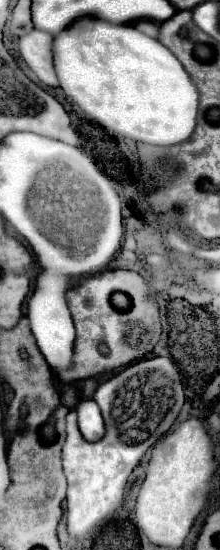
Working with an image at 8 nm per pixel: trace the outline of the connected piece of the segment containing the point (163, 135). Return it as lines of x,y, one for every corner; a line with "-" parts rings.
89,16
75,20
53,40
53,66
63,92
107,132
121,134
135,142
173,146
185,142
195,130
199,92
193,88
189,74
159,40
145,36
135,26
111,24

